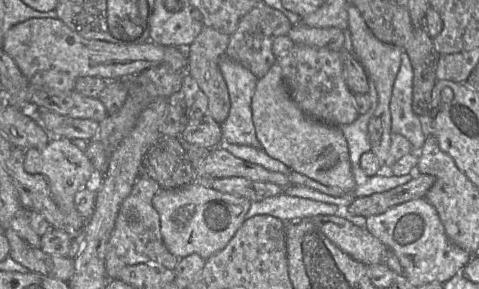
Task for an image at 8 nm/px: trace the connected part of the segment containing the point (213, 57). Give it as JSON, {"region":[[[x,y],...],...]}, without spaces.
{"region":[[[204,26],[200,34],[187,49],[188,73],[195,79],[200,90],[208,99],[208,114],[218,123],[222,124],[229,114],[229,93],[219,68],[219,60],[225,55],[230,36],[214,28]]]}

